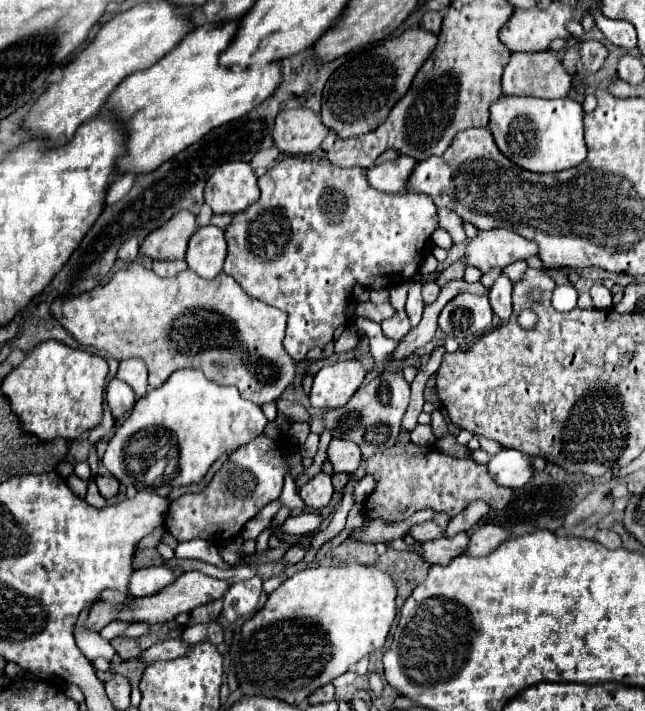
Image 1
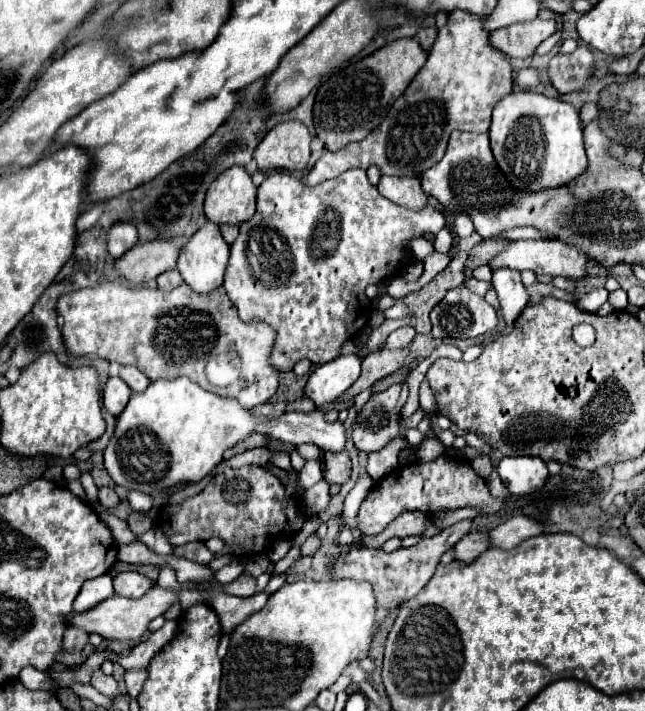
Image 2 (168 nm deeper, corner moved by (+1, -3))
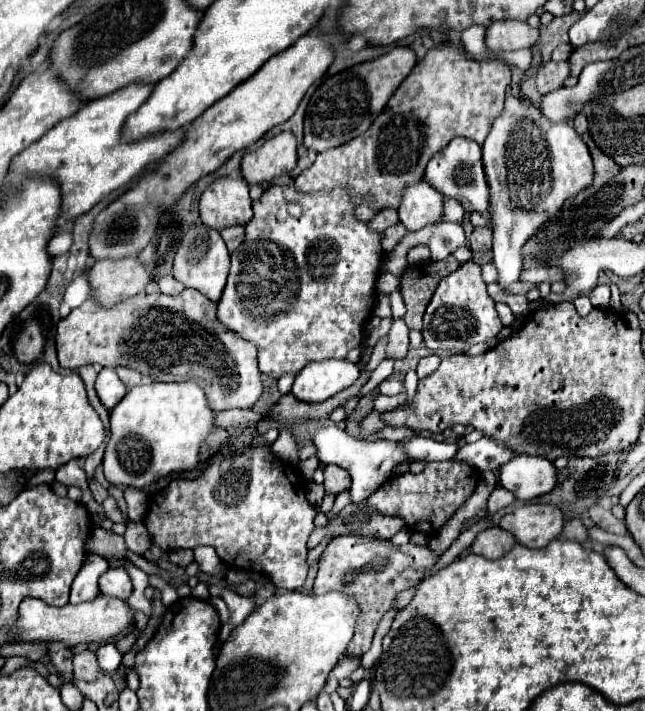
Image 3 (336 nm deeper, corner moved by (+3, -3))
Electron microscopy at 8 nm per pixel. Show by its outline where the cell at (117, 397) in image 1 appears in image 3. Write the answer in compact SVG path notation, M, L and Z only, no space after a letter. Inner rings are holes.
M102 368L94 386L96 386L96 394L98 394L100 402L108 410L112 410L118 404L118 400L122 400L126 394L126 386L122 386L114 368Z

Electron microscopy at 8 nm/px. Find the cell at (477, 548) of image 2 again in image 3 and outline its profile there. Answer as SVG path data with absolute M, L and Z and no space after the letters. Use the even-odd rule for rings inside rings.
M488 528L476 536L472 544L472 552L482 554L484 558L496 560L508 554L514 546L516 546L516 538L510 532L502 528Z

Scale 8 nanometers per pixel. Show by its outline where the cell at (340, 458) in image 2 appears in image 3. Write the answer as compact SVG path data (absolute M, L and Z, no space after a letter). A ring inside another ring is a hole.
M326 466L324 468L324 488L326 488L326 494L340 494L342 490L348 490L350 488L350 476L346 474L346 470L342 470L340 466Z

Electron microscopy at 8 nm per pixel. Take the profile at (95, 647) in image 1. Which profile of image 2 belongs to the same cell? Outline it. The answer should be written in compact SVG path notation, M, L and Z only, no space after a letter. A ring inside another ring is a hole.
M110 574L94 578L92 582L84 582L84 586L74 602L74 612L86 612L110 596L114 596L114 586L112 586Z

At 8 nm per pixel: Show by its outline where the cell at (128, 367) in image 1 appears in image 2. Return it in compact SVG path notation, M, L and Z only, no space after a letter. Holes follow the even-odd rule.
M122 366L120 378L132 388L132 392L144 392L150 384L150 380L136 366Z

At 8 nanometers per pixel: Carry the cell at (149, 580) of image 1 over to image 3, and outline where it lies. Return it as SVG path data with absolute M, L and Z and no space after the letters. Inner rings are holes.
M108 568L100 580L100 592L104 596L126 600L132 594L132 580L124 568Z

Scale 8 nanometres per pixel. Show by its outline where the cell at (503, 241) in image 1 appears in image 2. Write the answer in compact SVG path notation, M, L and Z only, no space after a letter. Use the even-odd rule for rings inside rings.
M512 240L508 242L508 246L494 256L488 266L492 270L496 268L512 268L512 270L532 270L536 274L550 274L550 276L566 276L572 278L576 284L576 290L582 286L584 280L584 270L588 264L588 256L578 254L578 250L574 246L568 246L560 240Z

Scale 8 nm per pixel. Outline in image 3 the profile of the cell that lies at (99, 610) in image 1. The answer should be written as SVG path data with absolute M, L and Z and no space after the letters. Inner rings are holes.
M62 642L48 644L48 656L58 674L62 676L62 684L72 684L72 652Z

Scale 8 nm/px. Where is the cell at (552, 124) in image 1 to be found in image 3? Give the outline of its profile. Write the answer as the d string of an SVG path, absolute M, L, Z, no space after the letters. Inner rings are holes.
M506 96L504 112L482 144L482 162L490 188L490 222L494 232L494 264L504 288L520 278L522 244L550 220L570 198L592 186L594 166L588 146L570 122L550 122L542 118L536 104L516 96Z

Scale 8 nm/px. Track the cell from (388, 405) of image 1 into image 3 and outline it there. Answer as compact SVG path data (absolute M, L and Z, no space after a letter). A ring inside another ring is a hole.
M386 378L378 388L386 390L386 396L396 396L396 394L400 394L404 390L404 384L400 380L396 380L396 378Z

